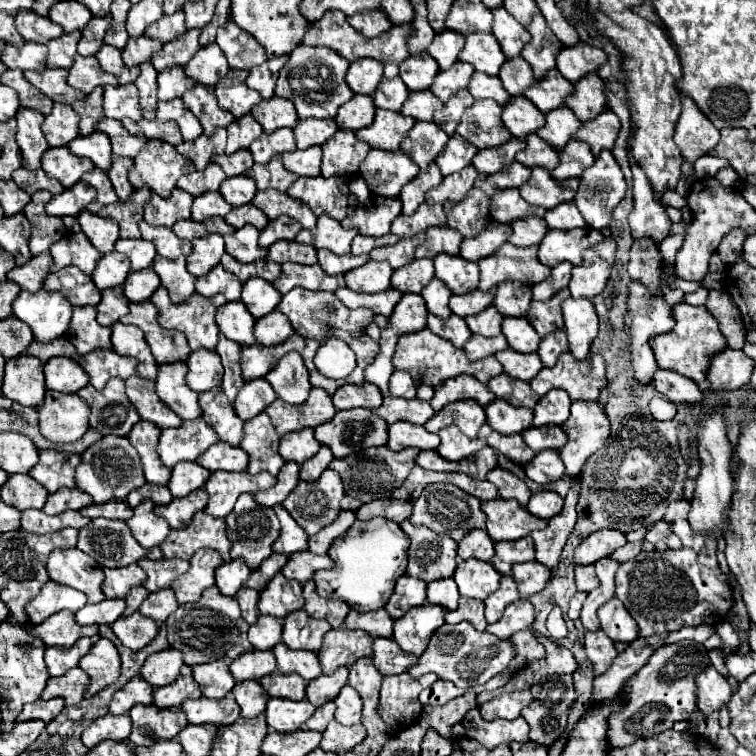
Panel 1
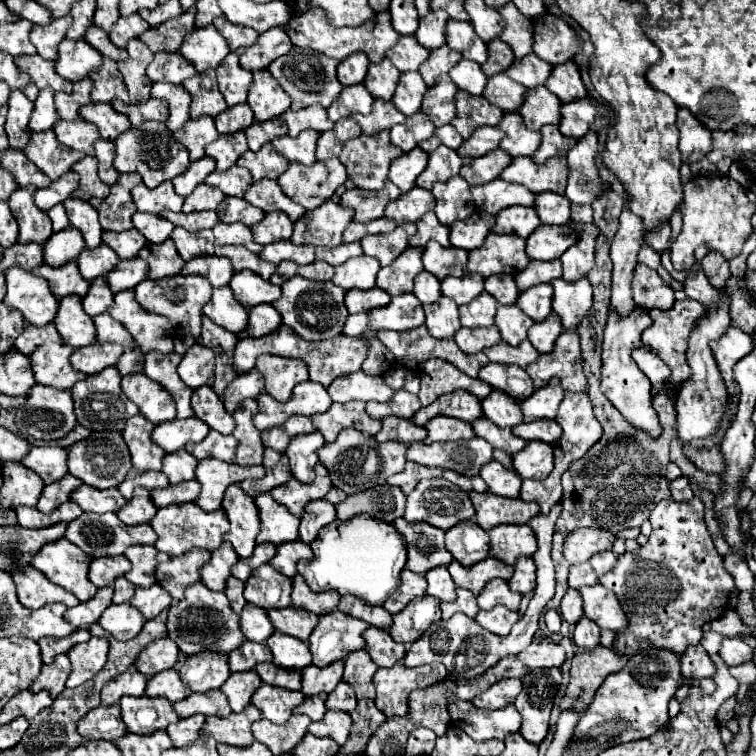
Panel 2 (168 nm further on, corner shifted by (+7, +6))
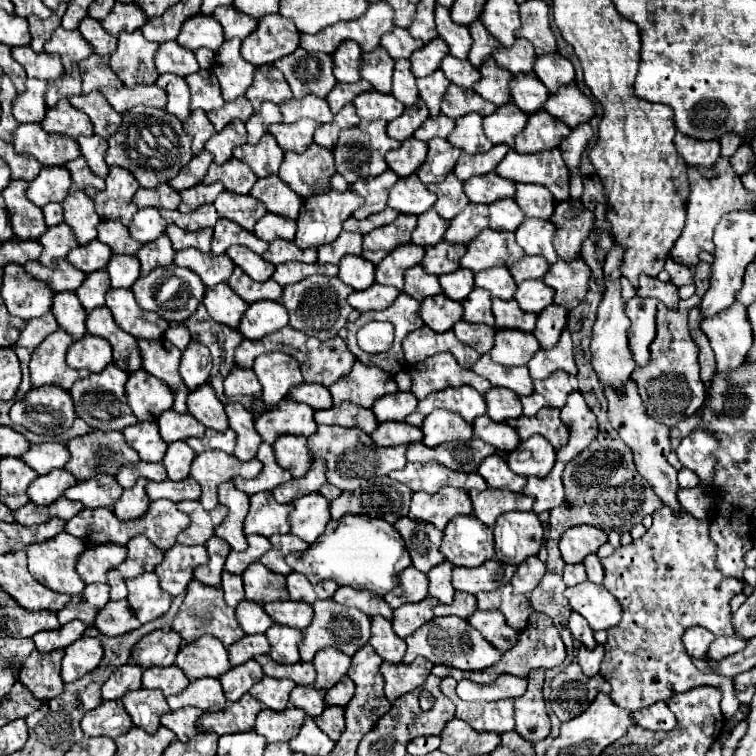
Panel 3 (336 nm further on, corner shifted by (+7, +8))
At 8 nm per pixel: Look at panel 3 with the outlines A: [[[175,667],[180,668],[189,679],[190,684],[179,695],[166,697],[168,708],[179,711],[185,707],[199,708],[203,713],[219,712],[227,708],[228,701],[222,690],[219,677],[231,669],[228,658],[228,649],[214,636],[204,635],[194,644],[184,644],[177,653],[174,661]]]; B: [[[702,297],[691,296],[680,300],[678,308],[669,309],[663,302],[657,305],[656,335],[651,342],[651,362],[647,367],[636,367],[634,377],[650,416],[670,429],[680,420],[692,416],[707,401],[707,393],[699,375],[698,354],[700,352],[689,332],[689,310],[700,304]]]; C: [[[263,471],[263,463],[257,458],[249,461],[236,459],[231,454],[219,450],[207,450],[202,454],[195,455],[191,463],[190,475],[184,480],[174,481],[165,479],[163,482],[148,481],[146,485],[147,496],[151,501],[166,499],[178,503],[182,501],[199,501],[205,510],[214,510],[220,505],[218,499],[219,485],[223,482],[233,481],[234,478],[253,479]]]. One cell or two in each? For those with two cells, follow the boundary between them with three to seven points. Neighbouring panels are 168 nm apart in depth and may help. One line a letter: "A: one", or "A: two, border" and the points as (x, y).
A: two, border (218, 679), (206, 676), (190, 681)
B: one
C: two, border (189, 475), (200, 488), (198, 500)

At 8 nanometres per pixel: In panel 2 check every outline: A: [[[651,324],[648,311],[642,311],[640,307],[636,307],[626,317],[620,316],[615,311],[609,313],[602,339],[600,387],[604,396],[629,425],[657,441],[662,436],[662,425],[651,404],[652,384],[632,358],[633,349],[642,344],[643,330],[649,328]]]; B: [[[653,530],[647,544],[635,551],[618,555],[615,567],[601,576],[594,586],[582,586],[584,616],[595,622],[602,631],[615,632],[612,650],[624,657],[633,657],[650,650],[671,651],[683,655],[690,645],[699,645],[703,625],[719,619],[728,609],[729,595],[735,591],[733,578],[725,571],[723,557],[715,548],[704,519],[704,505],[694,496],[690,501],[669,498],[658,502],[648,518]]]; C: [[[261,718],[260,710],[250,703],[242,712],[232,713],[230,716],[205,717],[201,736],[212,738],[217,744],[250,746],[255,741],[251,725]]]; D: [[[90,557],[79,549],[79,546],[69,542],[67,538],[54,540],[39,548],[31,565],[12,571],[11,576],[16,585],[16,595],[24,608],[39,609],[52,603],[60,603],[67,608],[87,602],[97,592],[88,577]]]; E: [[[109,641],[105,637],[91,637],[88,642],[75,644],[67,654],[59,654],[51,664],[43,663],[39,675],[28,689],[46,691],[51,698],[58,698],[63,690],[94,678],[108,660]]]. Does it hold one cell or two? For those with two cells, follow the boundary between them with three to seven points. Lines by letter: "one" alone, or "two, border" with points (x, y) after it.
A: one
B: two, border (598, 583), (614, 594), (627, 618), (627, 624), (616, 633)
C: one
D: two, border (31, 565), (38, 569), (52, 583), (70, 591), (80, 602)
E: two, border (65, 655), (68, 657), (71, 667), (65, 680), (66, 686)

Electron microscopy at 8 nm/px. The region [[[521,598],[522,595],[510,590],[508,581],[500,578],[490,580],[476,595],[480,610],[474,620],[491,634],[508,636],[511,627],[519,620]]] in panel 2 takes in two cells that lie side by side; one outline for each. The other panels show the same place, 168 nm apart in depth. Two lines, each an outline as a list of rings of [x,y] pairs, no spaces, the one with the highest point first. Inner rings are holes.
[[[500,578],[490,580],[481,593],[476,595],[479,609],[483,610],[503,605],[508,610],[519,611],[521,598],[522,595],[510,590],[508,581]]]
[[[498,605],[489,610],[480,609],[474,620],[489,633],[504,637],[508,636],[511,627],[518,622],[519,617],[518,611],[508,610],[506,606]]]

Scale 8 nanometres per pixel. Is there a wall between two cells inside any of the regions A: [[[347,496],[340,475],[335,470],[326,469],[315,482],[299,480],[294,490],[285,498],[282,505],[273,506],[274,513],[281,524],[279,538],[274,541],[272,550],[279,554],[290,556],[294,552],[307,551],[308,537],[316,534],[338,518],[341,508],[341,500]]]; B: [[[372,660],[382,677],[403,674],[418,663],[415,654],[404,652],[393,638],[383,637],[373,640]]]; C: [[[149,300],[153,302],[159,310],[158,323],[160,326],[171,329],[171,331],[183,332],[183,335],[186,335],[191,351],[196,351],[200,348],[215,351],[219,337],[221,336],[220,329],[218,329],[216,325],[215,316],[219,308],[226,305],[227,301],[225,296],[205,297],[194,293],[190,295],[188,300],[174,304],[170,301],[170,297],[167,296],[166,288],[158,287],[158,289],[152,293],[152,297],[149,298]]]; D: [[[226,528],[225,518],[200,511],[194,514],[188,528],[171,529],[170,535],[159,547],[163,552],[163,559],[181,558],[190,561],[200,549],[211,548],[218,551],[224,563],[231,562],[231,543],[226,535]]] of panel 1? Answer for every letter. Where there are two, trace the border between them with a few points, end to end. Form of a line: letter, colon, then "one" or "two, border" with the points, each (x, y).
A: two, border (283, 505), (289, 515), (308, 536)
B: one
C: one
D: one

